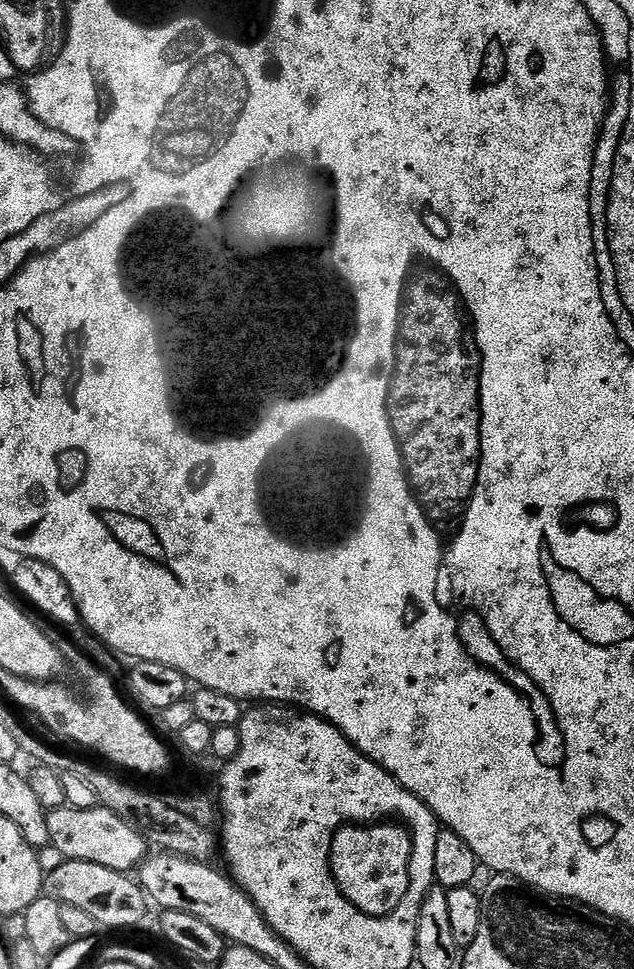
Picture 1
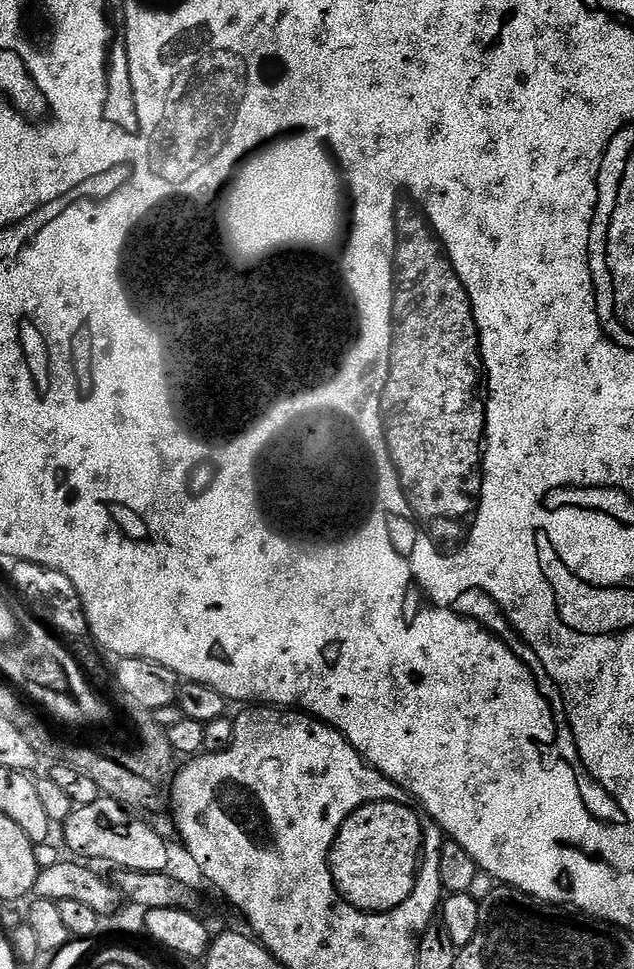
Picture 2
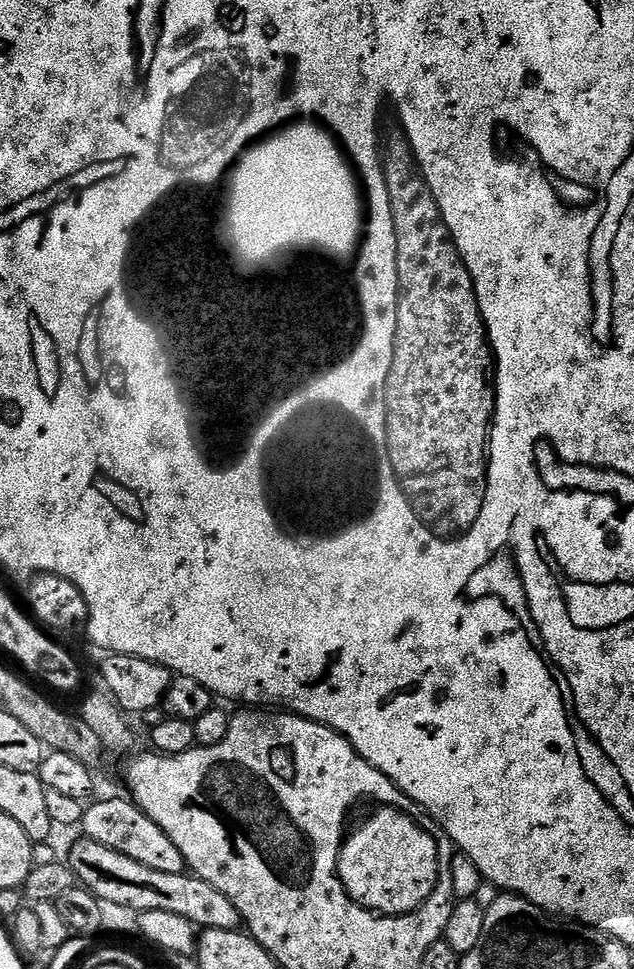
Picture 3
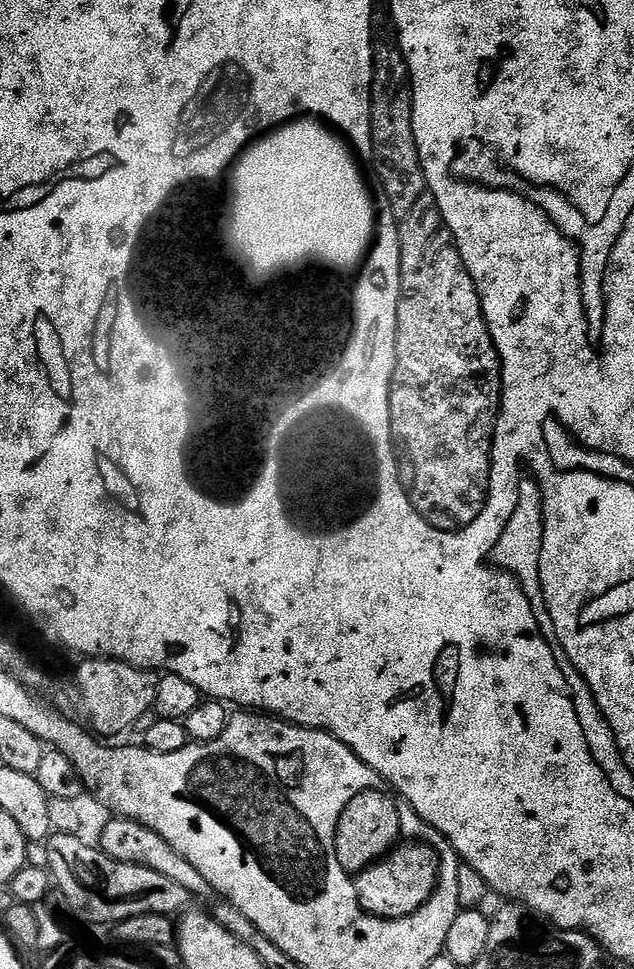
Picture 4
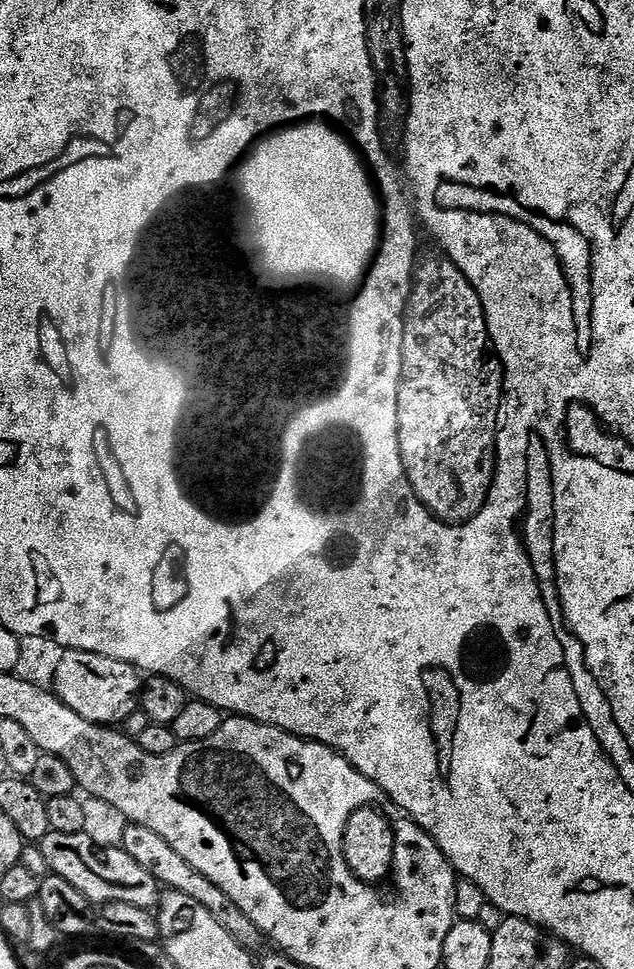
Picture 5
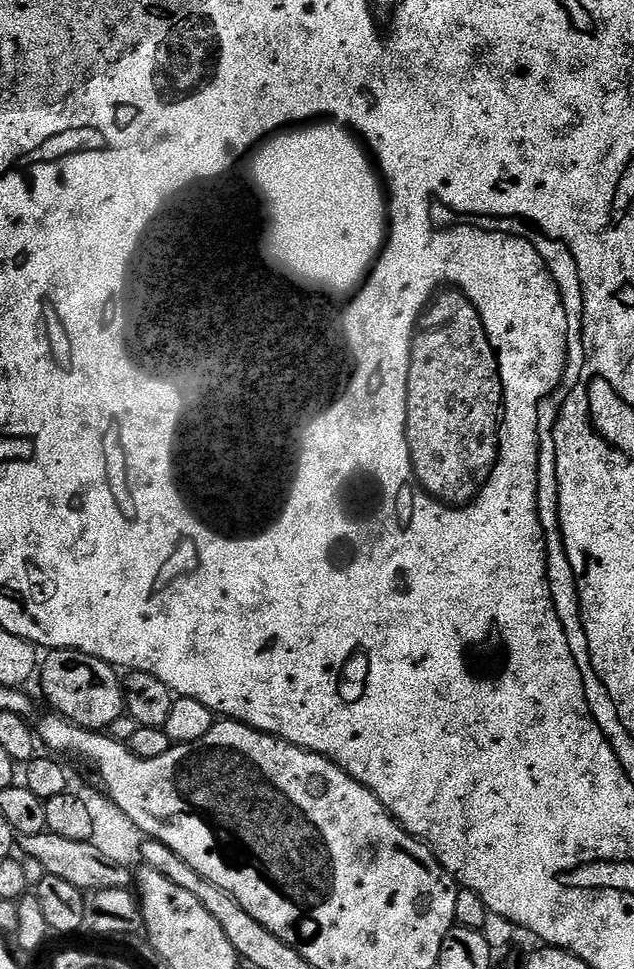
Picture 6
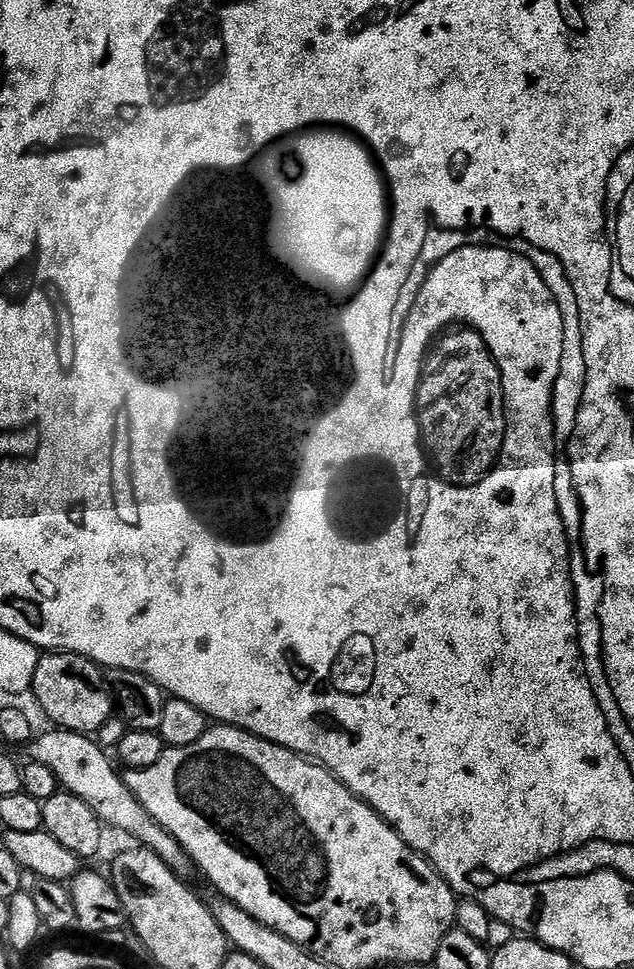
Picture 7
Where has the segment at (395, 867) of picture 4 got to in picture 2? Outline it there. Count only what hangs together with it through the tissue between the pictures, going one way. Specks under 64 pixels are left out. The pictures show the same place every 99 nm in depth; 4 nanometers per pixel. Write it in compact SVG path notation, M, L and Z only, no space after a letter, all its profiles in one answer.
M395 800L364 804L348 816L331 846L328 864L336 891L362 912L389 912L413 893L424 832L422 818L406 805Z

